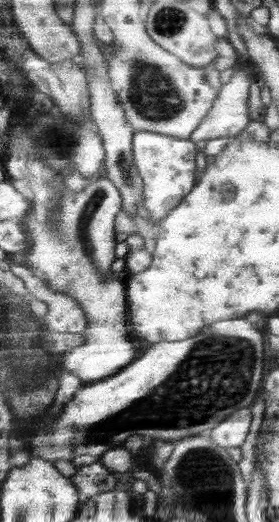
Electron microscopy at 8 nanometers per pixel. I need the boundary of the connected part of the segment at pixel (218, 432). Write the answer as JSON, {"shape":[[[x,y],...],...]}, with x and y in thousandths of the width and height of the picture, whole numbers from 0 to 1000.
{"shape":[[[900,780],[857,785],[756,826],[763,843],[810,860],[860,856],[885,847],[907,820]]]}

